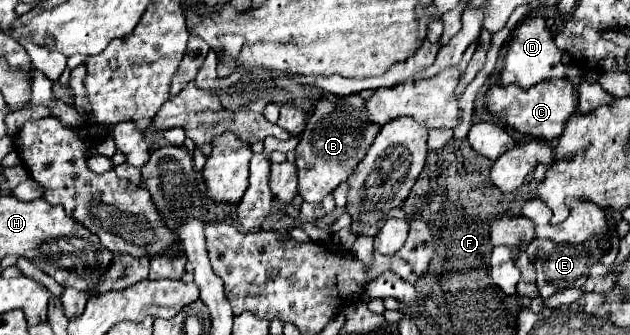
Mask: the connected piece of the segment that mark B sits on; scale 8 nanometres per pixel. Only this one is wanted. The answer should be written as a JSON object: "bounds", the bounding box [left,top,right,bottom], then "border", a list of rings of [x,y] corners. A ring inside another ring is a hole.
{"bounds":[296,93,380,201],"border":[[[352,93],[346,97],[338,97],[336,103],[322,99],[316,109],[318,117],[310,117],[306,129],[296,145],[296,167],[298,167],[298,193],[304,201],[322,201],[328,193],[332,193],[342,181],[346,181],[356,165],[364,159],[368,147],[374,137],[380,133],[378,123],[364,121],[362,109],[348,109],[354,105],[354,97],[362,97],[360,93]]]}

